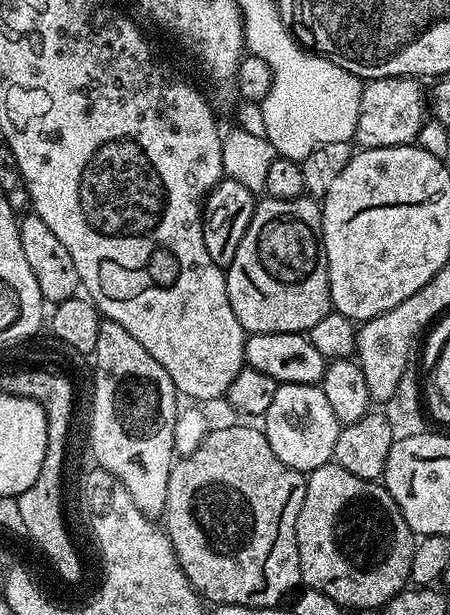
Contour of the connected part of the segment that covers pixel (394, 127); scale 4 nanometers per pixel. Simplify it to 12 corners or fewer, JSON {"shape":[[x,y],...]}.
{"shape":[[415,77],[365,85],[361,149],[417,141],[428,98]]}

